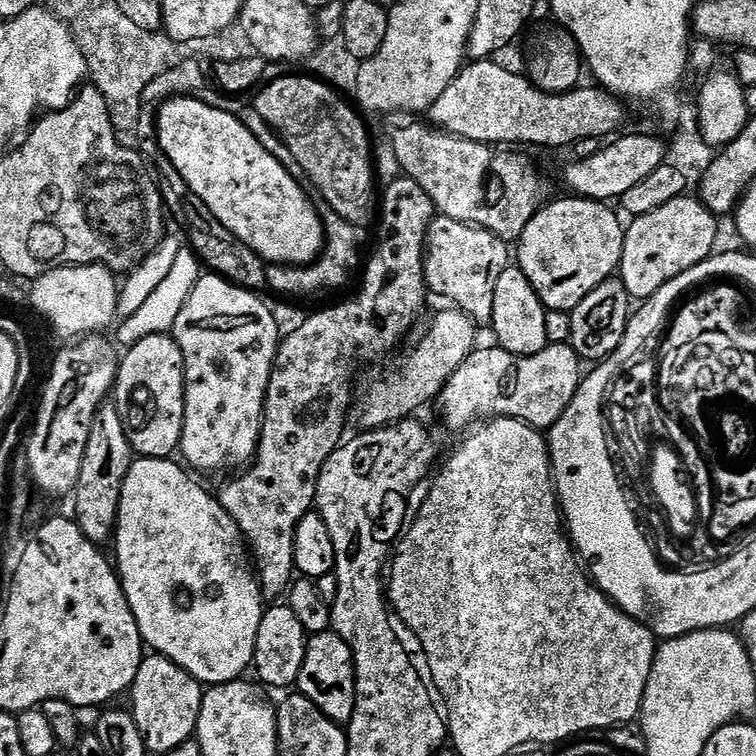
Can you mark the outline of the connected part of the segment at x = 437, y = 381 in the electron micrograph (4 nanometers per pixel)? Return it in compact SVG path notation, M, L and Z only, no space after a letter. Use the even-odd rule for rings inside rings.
M451 311L438 313L429 322L424 337L409 352L401 351L395 357L397 360L393 362L392 369L381 380L374 381L365 390L361 400L359 397L354 408L354 420L361 424L361 429L386 428L389 424L409 419L423 404L428 404L431 400L433 403L440 391L448 385L454 370L458 370L458 366L466 362L466 358L478 344L478 325L464 312Z

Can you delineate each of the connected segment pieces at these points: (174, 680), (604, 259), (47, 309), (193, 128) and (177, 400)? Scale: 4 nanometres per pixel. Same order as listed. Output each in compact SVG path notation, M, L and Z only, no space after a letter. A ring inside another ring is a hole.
M159 654L145 655L130 689L130 711L149 753L167 754L182 742L193 739L205 689L182 666Z
M556 200L545 203L514 248L518 266L534 286L545 309L571 313L602 282L617 275L624 249L625 225L599 200Z
M103 264L68 265L52 268L33 279L28 300L44 316L62 342L74 342L106 332L117 321L119 283L115 273Z
M180 94L165 100L168 101L161 106L160 113L155 113L154 127L163 159L168 159L184 179L183 187L202 198L214 218L269 265L309 265L315 261L325 248L324 226L317 205L308 201L309 193L291 177L282 162L246 130L243 119L237 113L212 108L194 95Z
M164 332L144 337L119 357L114 406L137 457L163 460L179 449L184 429L184 359L171 334Z

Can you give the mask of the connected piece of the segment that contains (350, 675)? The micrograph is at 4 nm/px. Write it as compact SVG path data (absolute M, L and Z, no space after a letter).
M331 630L309 635L306 658L302 658L302 670L295 682L299 695L310 698L326 718L347 726L352 721L356 705L356 663L350 646Z

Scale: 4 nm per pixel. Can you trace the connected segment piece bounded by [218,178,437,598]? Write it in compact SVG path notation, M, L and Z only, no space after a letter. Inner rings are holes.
M407 178L399 179L394 181L385 190L384 201L381 204L379 201L378 224L380 220L380 241L376 244L376 253L368 260L368 269L364 272L364 281L360 284L360 293L357 294L356 300L348 300L345 304L336 304L333 308L326 309L325 312L314 313L305 324L298 325L289 336L287 333L281 339L280 349L276 352L274 366L270 374L270 386L266 390L264 421L262 422L262 430L260 431L260 444L256 447L256 458L243 474L237 475L235 478L225 479L228 481L221 486L220 492L218 491L220 505L230 514L230 518L234 518L234 522L240 527L240 531L244 533L247 547L250 549L251 555L254 557L255 567L258 569L260 590L268 598L272 598L272 596L283 597L294 579L294 573L296 572L296 563L294 562L294 534L298 530L298 522L302 522L302 518L307 512L313 511L316 502L318 478L322 474L324 463L335 454L337 448L340 447L342 441L345 439L344 423L350 420L350 409L354 404L354 396L352 400L352 371L355 370L356 363L359 360L376 360L379 356L386 355L387 352L393 351L392 353L395 353L401 347L401 345L399 346L400 339L411 330L412 323L415 322L416 315L419 314L420 307L424 304L424 294L426 295L424 281L425 244L427 242L427 230L431 225L433 217L437 215L437 210L433 206L431 198L426 194L426 190L422 190L422 186L418 186L418 182Z

